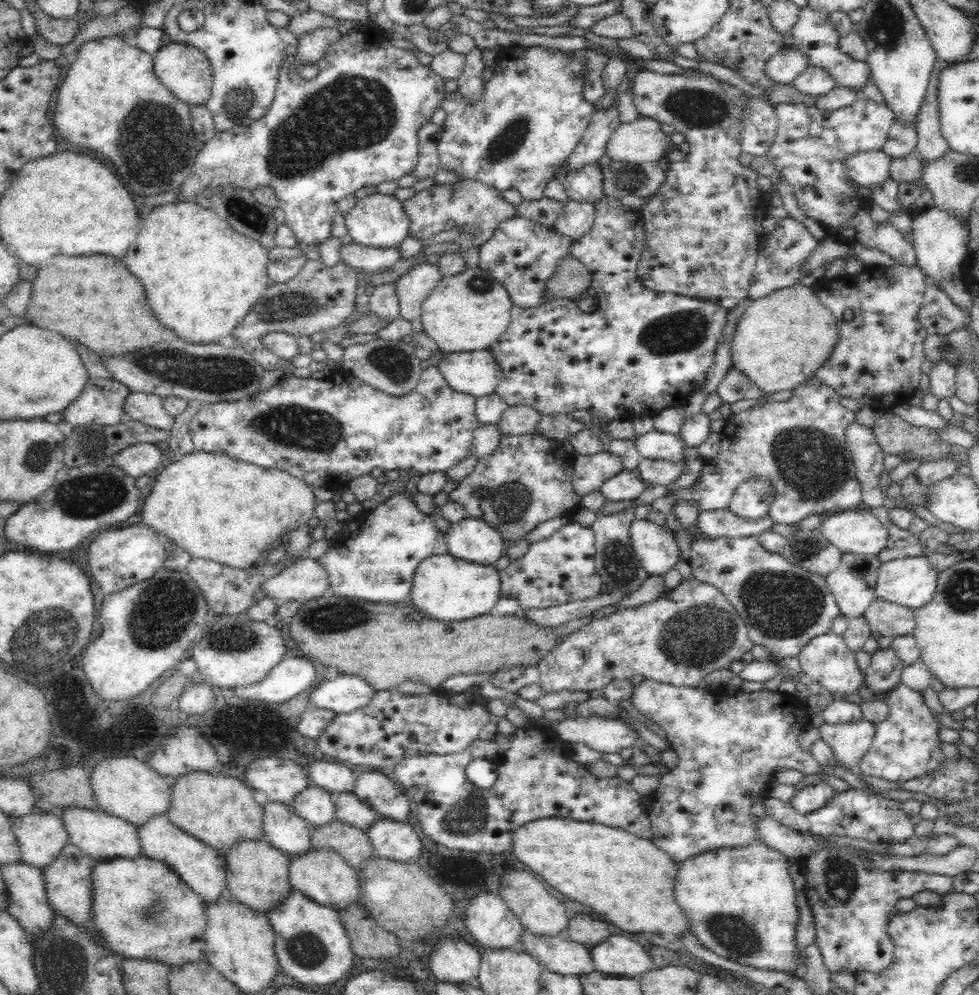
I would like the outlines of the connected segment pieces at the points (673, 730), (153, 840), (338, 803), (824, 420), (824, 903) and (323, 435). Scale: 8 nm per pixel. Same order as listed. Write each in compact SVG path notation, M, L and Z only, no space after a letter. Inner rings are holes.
M650 679L641 682L635 693L631 696L630 701L642 714L649 717L654 724L661 727L671 742L672 749L677 753L679 763L676 767L670 769L667 773L661 776L659 785L652 792L650 802L647 806L646 813L652 825L652 836L649 838L660 850L663 850L673 861L683 861L691 856L696 856L700 853L705 853L711 850L723 848L742 848L754 841L760 841L757 836L757 817L752 813L752 806L760 799L760 796L765 794L767 783L772 782L772 774L776 768L784 768L798 770L802 774L818 774L821 766L812 757L808 751L804 751L798 744L798 736L800 732L808 726L808 710L802 704L801 700L795 695L781 693L778 691L754 691L751 693L743 692L738 689L732 692L730 696L714 696L711 690L707 690L704 686L696 686L694 688L685 686L672 686L666 683L656 682Z
M160 815L151 818L146 824L137 827L143 854L148 858L166 863L184 884L188 885L204 904L218 901L228 893L227 889L227 858L222 852L212 849L208 845L175 827L169 816Z
M344 793L335 796L336 820L354 825L357 829L366 832L368 827L379 818L377 812L354 793Z
M813 377L800 382L796 388L793 388L791 396L788 400L784 401L766 401L764 403L757 404L753 407L745 409L740 413L731 413L728 418L726 418L725 425L721 432L721 446L720 452L710 456L703 460L701 466L700 474L696 478L693 485L685 488L680 488L672 492L672 496L675 501L694 501L696 507L699 511L703 510L720 510L729 507L730 500L736 492L738 486L742 486L743 482L746 482L750 479L762 479L768 481L770 486L773 487L773 502L770 504L767 517L773 521L776 525L796 525L798 522L801 522L804 518L807 518L809 515L816 514L819 515L825 512L833 512L851 510L857 507L862 507L862 485L856 476L856 467L853 461L853 454L847 449L844 430L848 428L850 422L855 420L855 411L848 409L840 405L841 396L829 386L820 383L819 381L814 380Z
M820 849L812 853L802 863L802 872L805 878L803 892L808 901L808 907L812 911L812 923L814 923L814 942L823 958L823 963L830 972L839 970L852 973L867 971L872 974L880 974L891 966L894 958L894 945L888 936L888 921L891 910L900 898L910 898L921 890L933 890L945 894L952 888L952 877L943 874L928 874L926 872L908 871L872 871L866 867L866 861L848 851L848 849Z
M437 363L431 365L422 371L422 376L417 387L404 396L390 396L376 387L370 386L366 382L362 382L352 373L344 370L336 370L328 372L327 376L321 379L313 377L286 377L284 376L279 384L273 385L265 392L252 395L249 398L237 401L224 401L214 404L205 404L202 408L192 416L188 430L193 441L194 450L212 453L224 454L232 459L248 462L250 464L260 466L267 469L280 469L290 473L294 478L299 478L311 488L327 487L329 482L336 478L344 479L349 482L359 476L369 474L373 468L382 468L382 470L405 470L411 475L420 472L420 474L428 474L431 472L446 472L451 466L456 466L463 458L469 455L470 446L472 446L474 430L478 428L478 419L475 413L475 398L466 393L457 393L450 388L450 385L444 380L443 374L439 371Z

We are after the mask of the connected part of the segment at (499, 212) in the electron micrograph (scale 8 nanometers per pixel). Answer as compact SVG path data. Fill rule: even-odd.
M459 179L453 184L432 185L430 188L416 191L411 198L404 200L402 205L404 214L408 215L408 237L417 239L422 248L433 244L454 243L457 245L457 251L454 253L462 257L470 248L480 248L501 222L517 215L516 209L497 190L474 179Z

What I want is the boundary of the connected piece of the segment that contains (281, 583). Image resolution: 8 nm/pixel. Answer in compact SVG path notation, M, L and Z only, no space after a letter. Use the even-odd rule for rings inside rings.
M312 558L296 561L260 584L264 596L284 601L307 601L328 594L328 573Z

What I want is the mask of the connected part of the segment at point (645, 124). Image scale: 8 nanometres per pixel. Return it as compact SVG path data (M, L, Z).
M640 117L629 123L620 123L610 134L605 161L644 163L658 162L666 157L668 135L660 129L660 123L653 118Z

